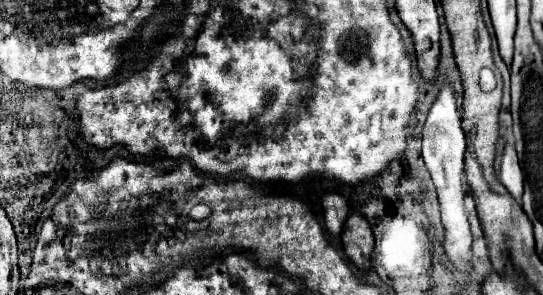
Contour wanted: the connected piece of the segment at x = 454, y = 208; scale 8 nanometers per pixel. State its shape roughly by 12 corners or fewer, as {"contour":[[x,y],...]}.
{"contour":[[444,84],[422,128],[422,158],[446,230],[444,252],[472,272],[462,190],[466,138]]}

